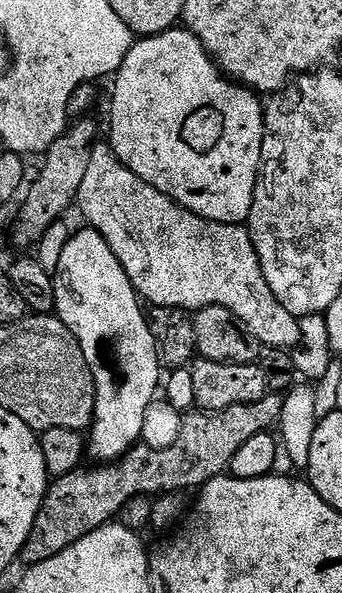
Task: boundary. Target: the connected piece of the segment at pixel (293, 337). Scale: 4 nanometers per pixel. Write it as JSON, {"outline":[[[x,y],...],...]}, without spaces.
{"outline":[[[99,142],[91,149],[89,166],[85,169],[85,178],[81,181],[81,190],[77,197],[77,209],[86,223],[96,228],[109,242],[109,250],[117,254],[117,262],[129,274],[135,291],[148,305],[160,308],[182,308],[198,310],[209,306],[221,306],[229,310],[259,340],[260,345],[268,348],[292,349],[300,338],[299,321],[277,298],[261,274],[261,262],[257,250],[251,241],[250,231],[242,224],[218,224],[212,220],[193,214],[188,208],[182,208],[173,202],[161,190],[149,186],[145,178],[137,178],[115,157],[110,143]]]}

